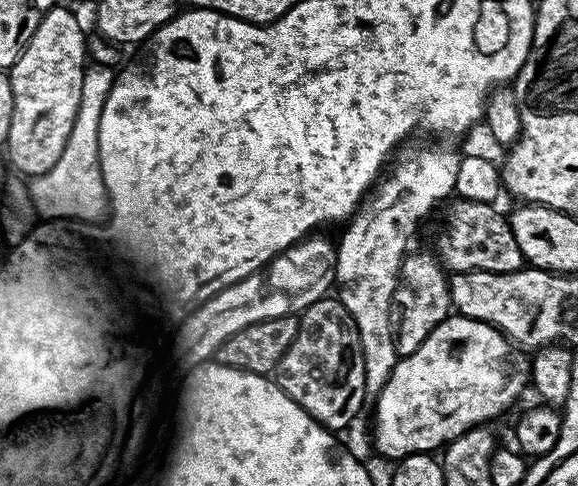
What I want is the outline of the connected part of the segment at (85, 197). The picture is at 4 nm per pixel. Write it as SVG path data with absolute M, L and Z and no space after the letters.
M87 62L84 73L84 89L80 89L80 109L76 113L76 125L72 125L68 145L64 145L64 153L60 153L60 161L56 161L56 165L52 165L52 169L33 176L28 183L31 201L34 202L34 210L43 220L78 221L74 219L86 219L82 221L98 221L101 220L98 218L102 214L104 214L103 216L107 214L108 196L100 165L98 138L100 137L100 113L104 113L104 101L108 101L108 93L114 84L115 74L115 68L110 68L106 63Z

